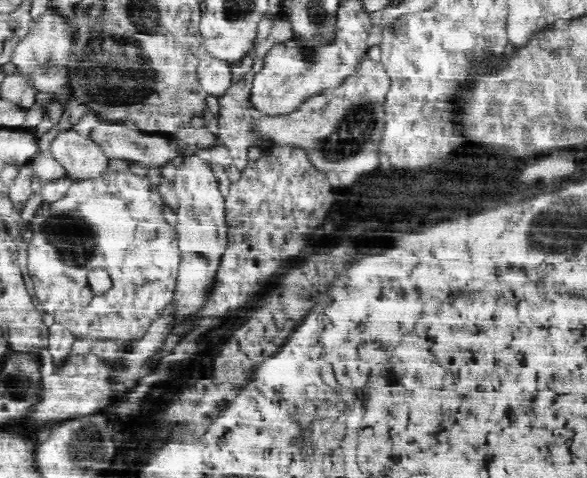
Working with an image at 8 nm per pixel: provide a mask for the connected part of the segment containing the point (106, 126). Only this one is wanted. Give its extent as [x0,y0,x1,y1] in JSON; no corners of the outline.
[88,122,180,168]

